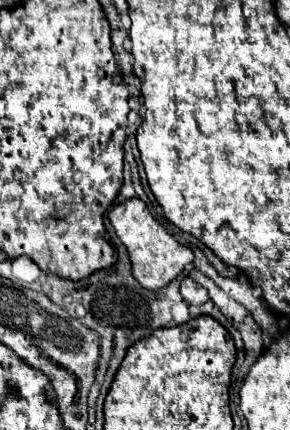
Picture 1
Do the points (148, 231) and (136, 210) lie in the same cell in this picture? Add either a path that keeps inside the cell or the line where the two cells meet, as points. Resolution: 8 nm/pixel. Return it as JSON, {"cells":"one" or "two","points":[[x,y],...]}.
{"cells":"one","points":[[141,221]]}

